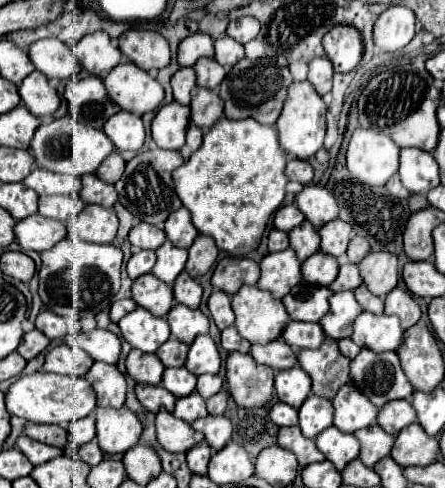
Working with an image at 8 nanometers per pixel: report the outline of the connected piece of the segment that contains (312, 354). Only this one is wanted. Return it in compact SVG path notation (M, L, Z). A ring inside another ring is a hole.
M324 340L320 348L302 348L296 354L298 364L312 378L312 392L316 396L332 400L340 384L350 380L348 364L350 360L338 350L336 340Z

